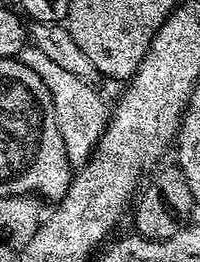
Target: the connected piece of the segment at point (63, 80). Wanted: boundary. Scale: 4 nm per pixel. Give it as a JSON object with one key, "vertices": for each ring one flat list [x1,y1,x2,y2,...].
{"vertices":[[28,45,19,54,20,62,29,66,43,81,54,99,54,109,57,113,58,128,61,139,65,142,66,156,72,168,78,169,91,159,96,147,99,145,100,137,103,136,107,127,109,109,105,107,102,97,91,87,88,80,77,77,52,62,39,48]]}

